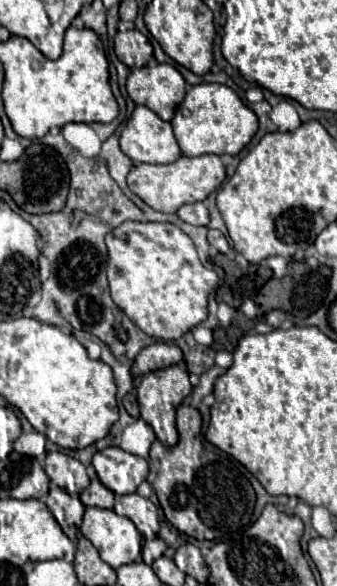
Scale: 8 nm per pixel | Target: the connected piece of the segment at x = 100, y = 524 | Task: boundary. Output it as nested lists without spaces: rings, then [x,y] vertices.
[[[86,507],[80,531],[94,543],[102,561],[114,569],[142,559],[142,535],[128,517],[120,517],[112,509]]]

